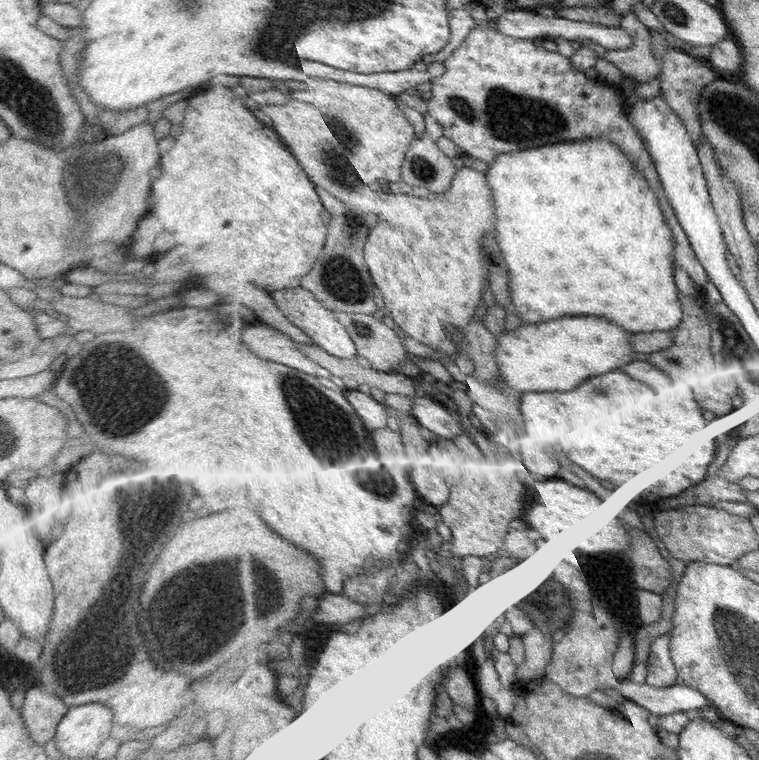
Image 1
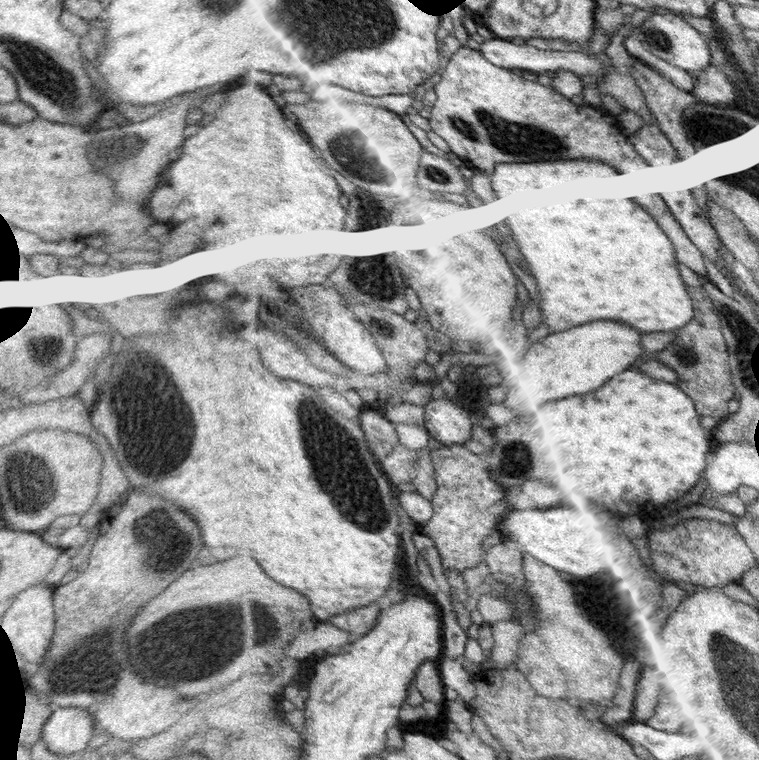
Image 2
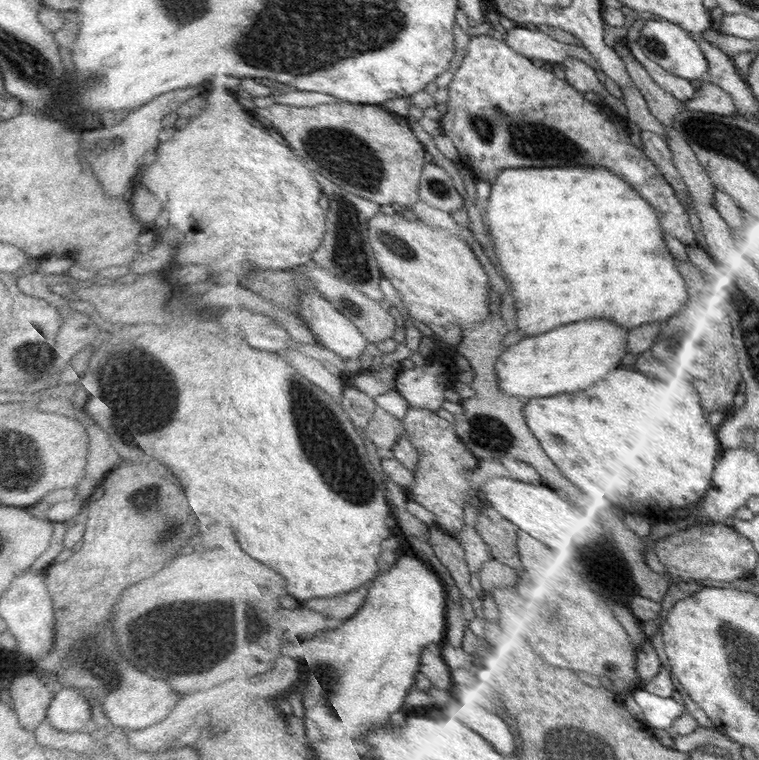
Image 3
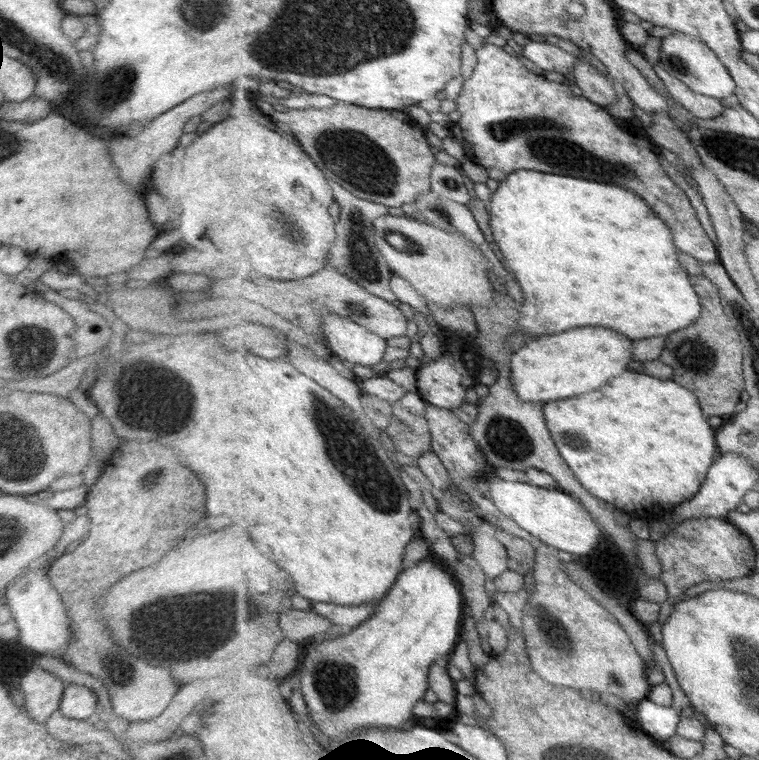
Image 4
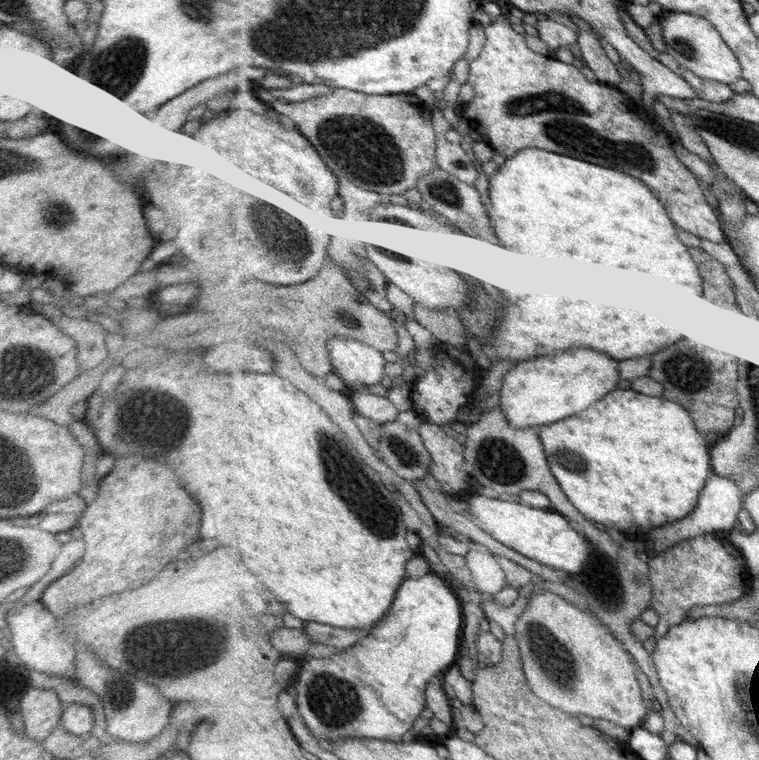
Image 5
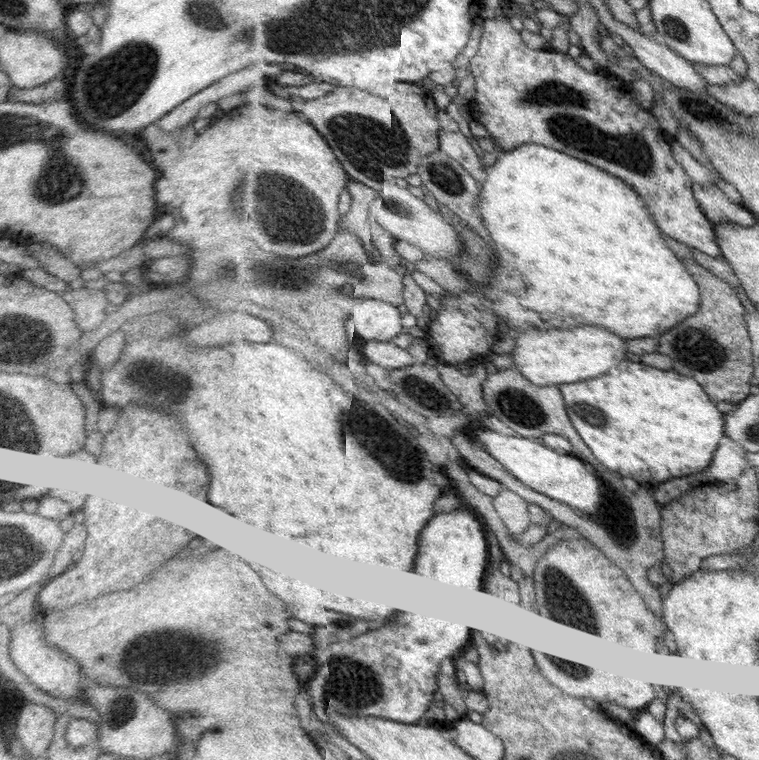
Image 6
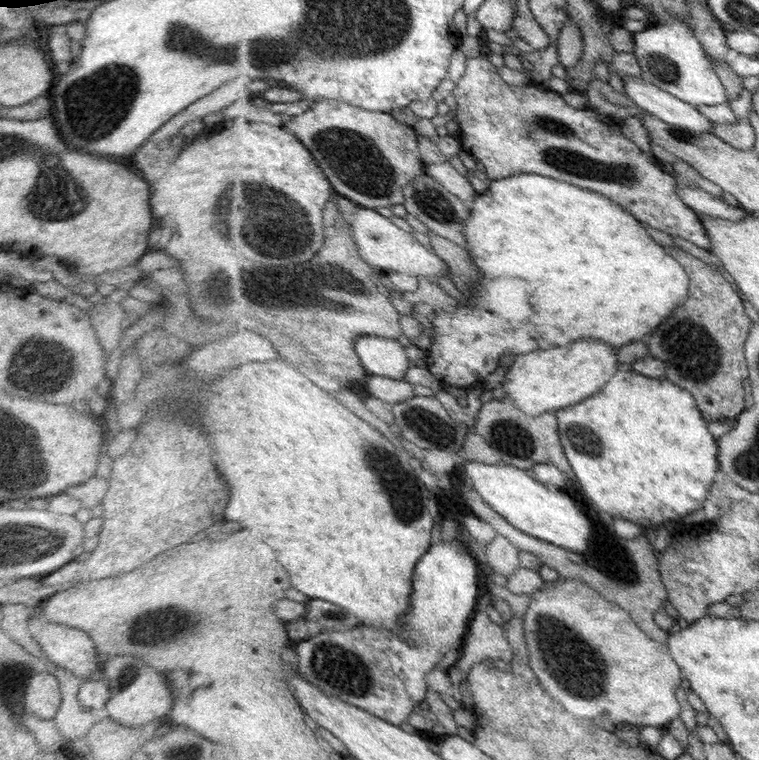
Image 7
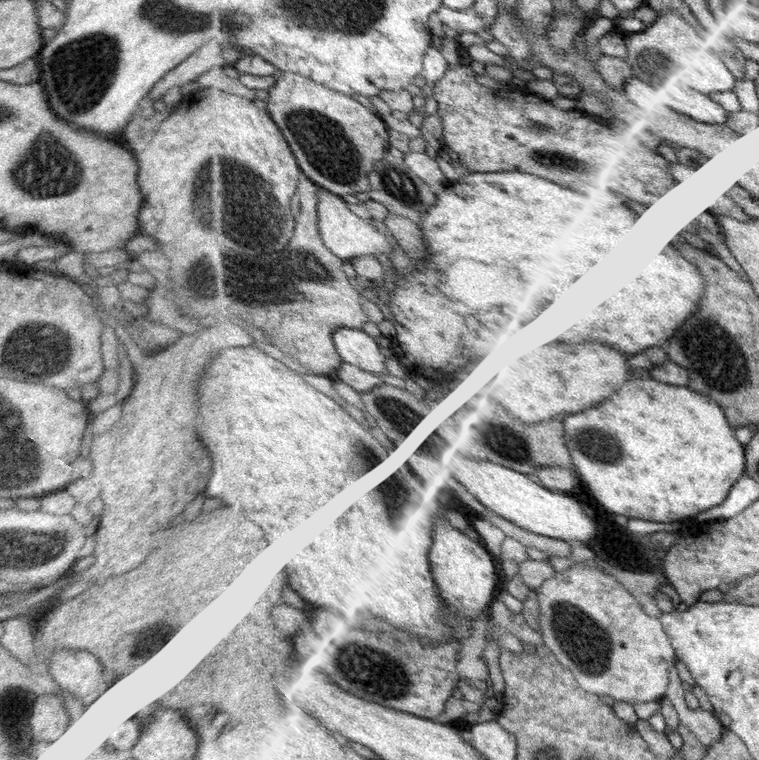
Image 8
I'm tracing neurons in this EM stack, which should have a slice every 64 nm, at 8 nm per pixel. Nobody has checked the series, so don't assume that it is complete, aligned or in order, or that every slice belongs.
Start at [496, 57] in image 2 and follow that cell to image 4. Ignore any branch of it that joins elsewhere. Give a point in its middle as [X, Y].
[548, 58]

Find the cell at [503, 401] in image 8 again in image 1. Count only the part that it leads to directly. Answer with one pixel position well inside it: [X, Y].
[557, 358]

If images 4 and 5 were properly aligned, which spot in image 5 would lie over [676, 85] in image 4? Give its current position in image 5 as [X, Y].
[682, 69]

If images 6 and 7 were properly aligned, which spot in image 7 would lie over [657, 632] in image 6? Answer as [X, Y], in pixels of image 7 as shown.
[667, 672]

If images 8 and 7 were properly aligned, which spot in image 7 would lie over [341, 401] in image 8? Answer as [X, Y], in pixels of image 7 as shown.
[368, 417]

